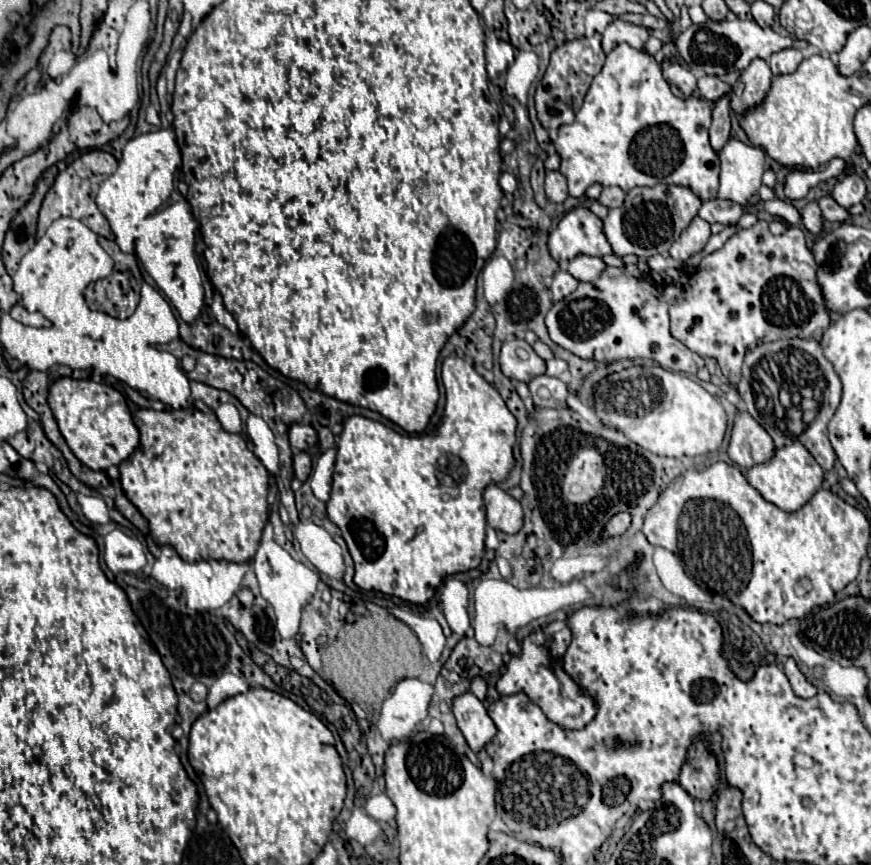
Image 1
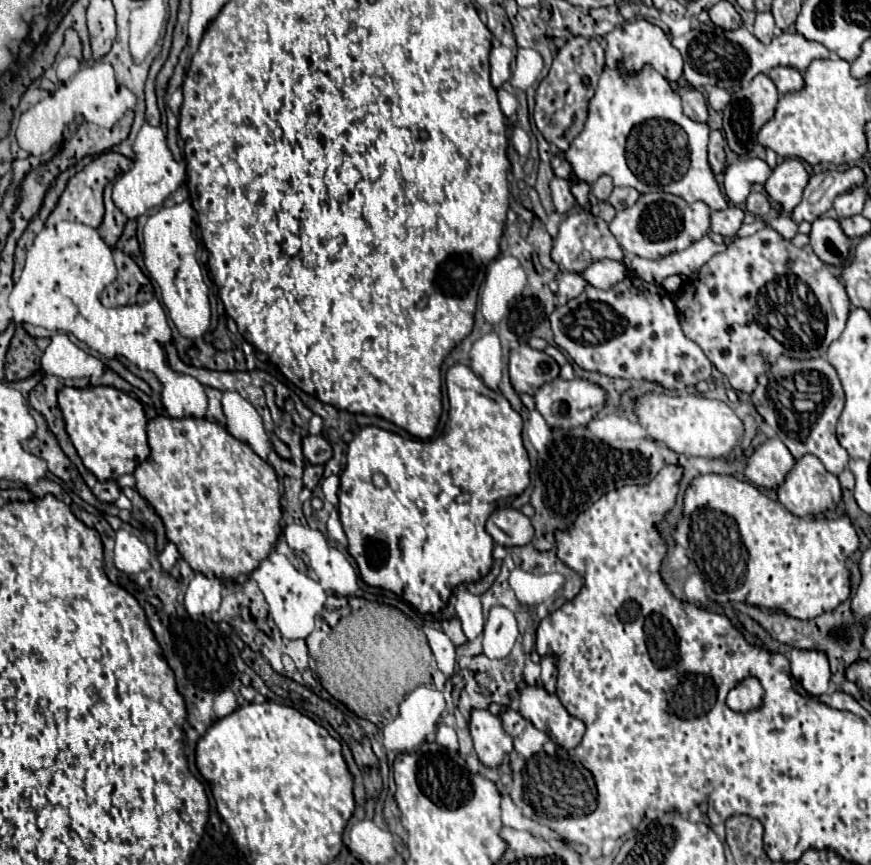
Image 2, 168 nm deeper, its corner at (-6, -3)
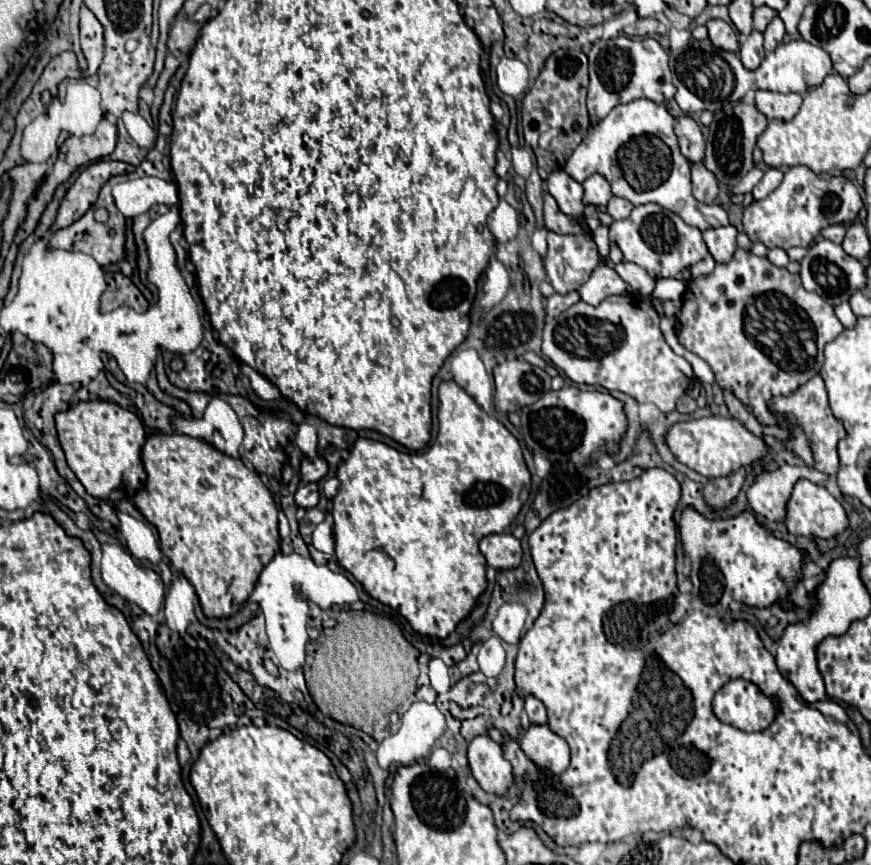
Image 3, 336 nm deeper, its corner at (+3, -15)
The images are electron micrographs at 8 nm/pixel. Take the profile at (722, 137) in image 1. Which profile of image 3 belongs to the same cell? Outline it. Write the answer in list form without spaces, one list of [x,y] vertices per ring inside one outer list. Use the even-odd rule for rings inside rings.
[[[704,163],[692,165],[692,195],[702,203],[714,203],[718,197],[718,181]]]

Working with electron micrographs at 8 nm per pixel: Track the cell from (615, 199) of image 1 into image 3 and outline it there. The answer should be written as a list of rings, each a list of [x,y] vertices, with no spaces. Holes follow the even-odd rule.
[[[612,197],[612,201],[608,203],[608,213],[612,215],[612,219],[626,219],[632,209],[634,205],[622,197]]]

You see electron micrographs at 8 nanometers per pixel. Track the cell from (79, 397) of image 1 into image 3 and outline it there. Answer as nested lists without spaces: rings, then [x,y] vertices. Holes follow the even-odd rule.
[[[80,401],[56,415],[56,429],[68,467],[92,497],[120,501],[134,497],[144,487],[146,471],[140,451],[146,441],[146,431],[136,413],[108,401]]]

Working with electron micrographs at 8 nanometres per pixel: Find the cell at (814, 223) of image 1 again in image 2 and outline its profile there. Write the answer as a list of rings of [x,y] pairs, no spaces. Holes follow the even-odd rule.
[[[831,217],[815,219],[811,225],[809,239],[811,239],[809,245],[813,247],[813,251],[823,263],[843,267],[845,265],[843,261],[849,261],[851,241],[841,231],[837,219],[831,219]]]

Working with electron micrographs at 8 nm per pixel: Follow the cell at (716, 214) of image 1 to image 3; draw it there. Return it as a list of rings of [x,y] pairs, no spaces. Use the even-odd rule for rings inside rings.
[[[732,225],[704,231],[704,243],[716,263],[728,263],[732,259],[736,251],[736,235],[738,231]]]

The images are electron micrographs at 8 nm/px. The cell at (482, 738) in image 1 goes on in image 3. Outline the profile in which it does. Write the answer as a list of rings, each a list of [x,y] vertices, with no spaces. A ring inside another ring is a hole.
[[[488,735],[472,739],[468,747],[468,761],[474,779],[486,793],[506,795],[514,775],[512,765],[506,761],[498,743],[494,743]]]

